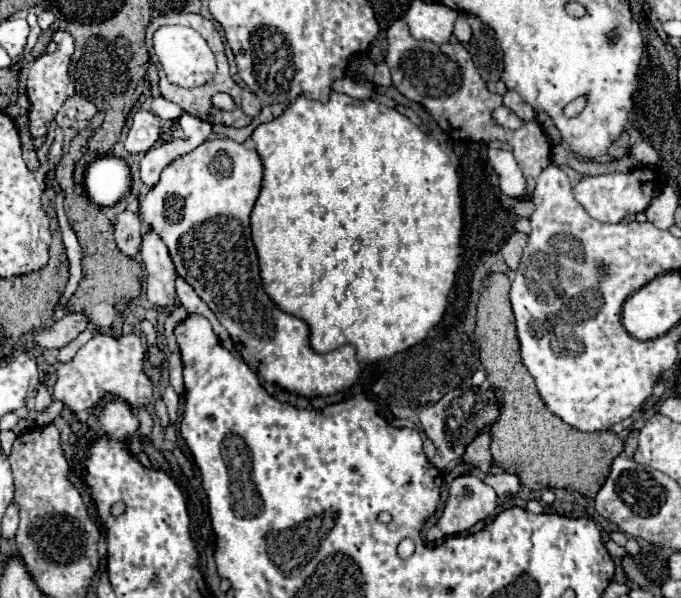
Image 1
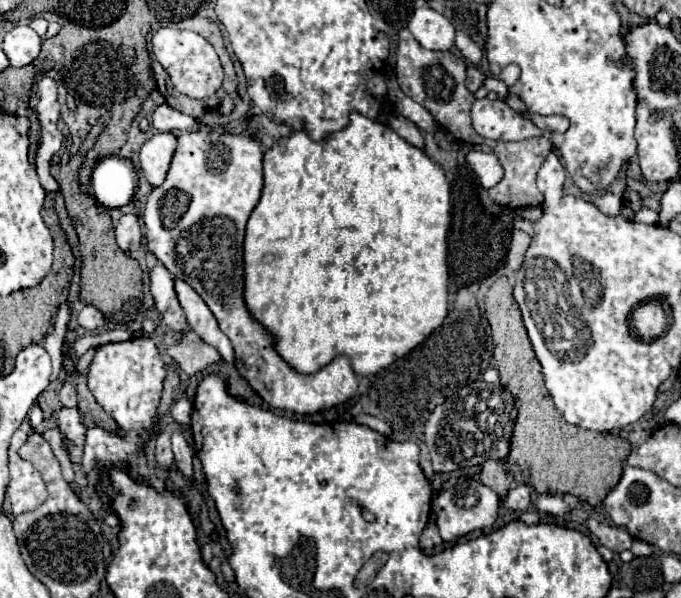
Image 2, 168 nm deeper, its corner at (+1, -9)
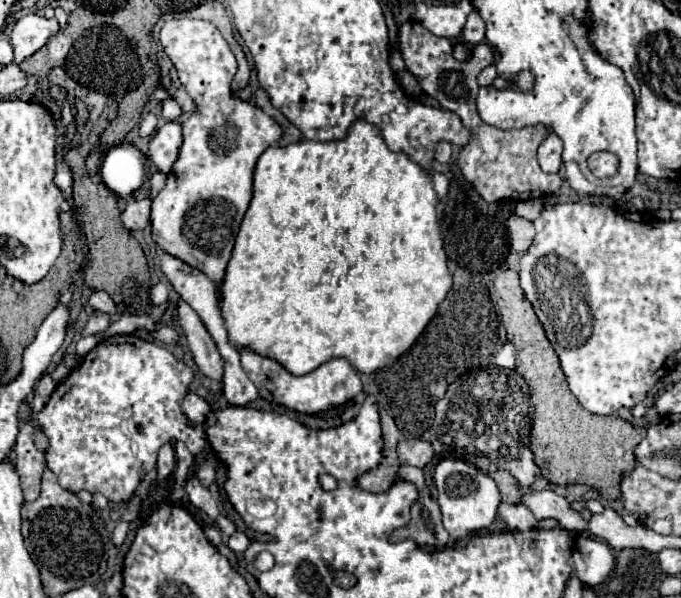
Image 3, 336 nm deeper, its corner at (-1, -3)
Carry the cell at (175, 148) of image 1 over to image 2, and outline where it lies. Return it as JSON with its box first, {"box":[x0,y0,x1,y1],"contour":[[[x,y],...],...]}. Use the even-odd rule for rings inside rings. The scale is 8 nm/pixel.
{"box":[141,132,177,186],"contour":[[[171,132],[155,134],[143,144],[141,170],[143,170],[145,178],[151,182],[151,186],[163,184],[175,148],[177,148],[177,136]]]}

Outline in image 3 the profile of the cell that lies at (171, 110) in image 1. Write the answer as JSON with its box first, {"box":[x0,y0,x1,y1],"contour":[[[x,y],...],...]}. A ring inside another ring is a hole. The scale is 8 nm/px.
{"box":[163,98,183,122],"contour":[[[167,98],[167,100],[163,102],[163,120],[173,122],[173,120],[181,120],[181,116],[183,116],[181,106],[179,106],[173,98]]]}

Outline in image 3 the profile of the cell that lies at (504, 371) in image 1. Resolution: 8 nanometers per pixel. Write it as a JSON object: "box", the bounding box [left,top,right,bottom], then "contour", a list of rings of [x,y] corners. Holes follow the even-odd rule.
{"box":[493,270,645,500],"contour":[[[505,270],[495,278],[493,286],[497,290],[499,314],[507,330],[507,340],[517,350],[515,370],[525,378],[531,392],[531,402],[535,406],[529,442],[541,476],[547,482],[559,486],[587,484],[599,490],[603,498],[617,500],[621,496],[619,482],[635,466],[633,450],[645,436],[645,428],[635,428],[629,422],[615,416],[597,418],[595,414],[581,410],[577,398],[569,394],[569,388],[565,386],[565,374],[561,374],[561,366],[557,362],[557,354],[545,338],[543,326],[537,320],[531,302],[527,302],[519,286],[519,274],[515,270]]]}

